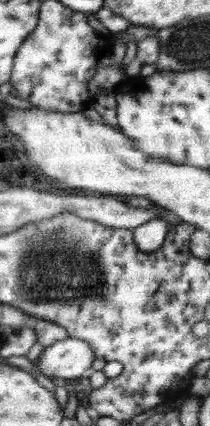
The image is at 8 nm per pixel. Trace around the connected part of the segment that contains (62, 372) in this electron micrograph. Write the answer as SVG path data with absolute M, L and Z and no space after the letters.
M64 338L44 348L37 365L41 373L63 379L79 379L92 371L92 362L96 360L92 345L78 338Z

